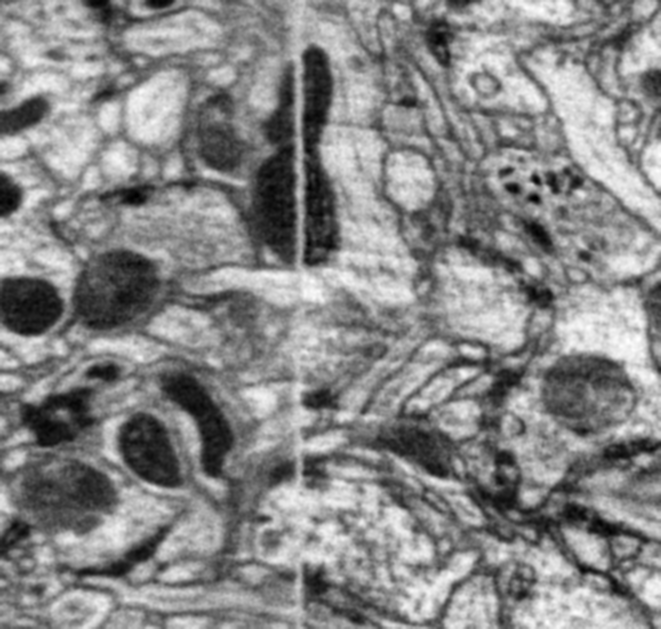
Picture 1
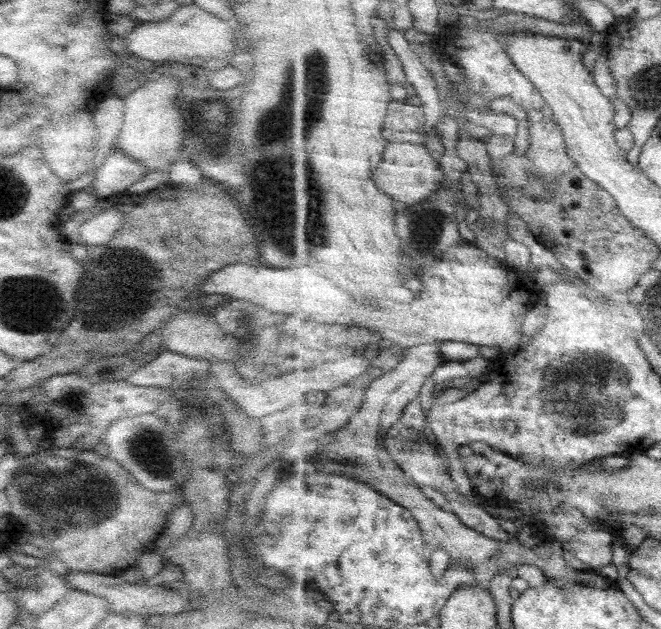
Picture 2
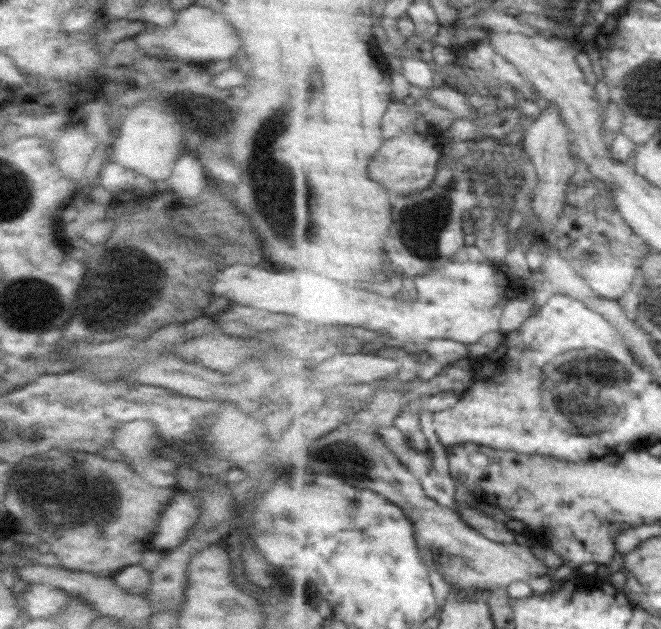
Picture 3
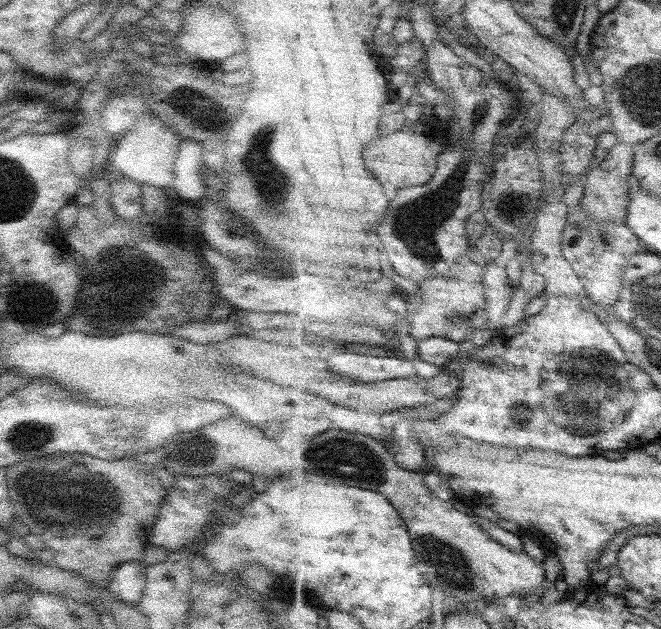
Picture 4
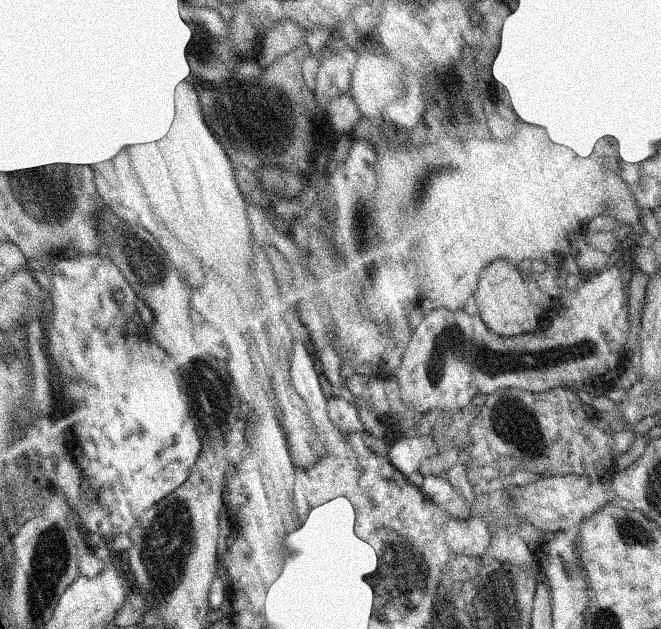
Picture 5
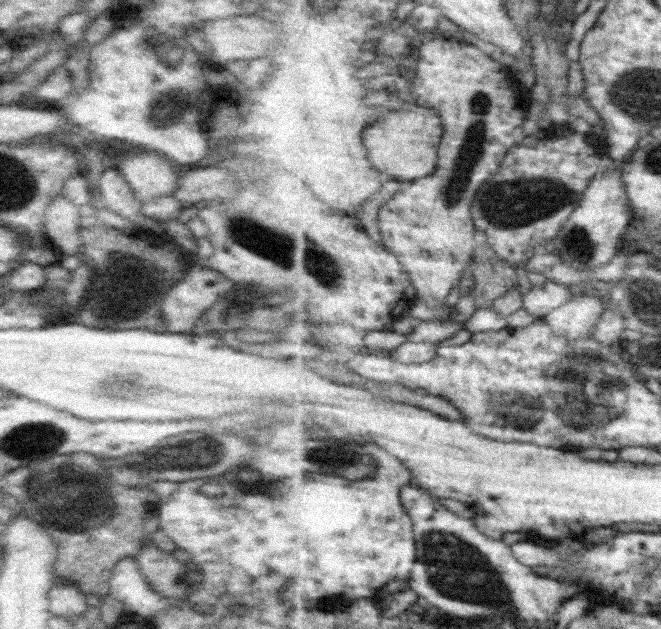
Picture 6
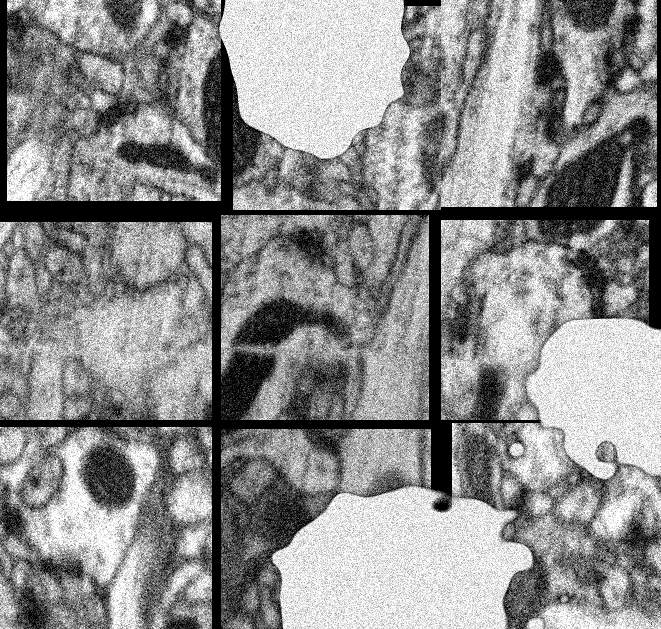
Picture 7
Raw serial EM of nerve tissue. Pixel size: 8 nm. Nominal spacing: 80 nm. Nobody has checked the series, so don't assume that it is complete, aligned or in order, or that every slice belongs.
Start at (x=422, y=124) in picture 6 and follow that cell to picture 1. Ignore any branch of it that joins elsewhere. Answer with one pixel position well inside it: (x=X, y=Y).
(x=412, y=183)

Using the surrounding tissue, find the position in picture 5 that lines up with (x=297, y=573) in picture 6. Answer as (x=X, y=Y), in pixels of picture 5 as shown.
(x=87, y=408)

